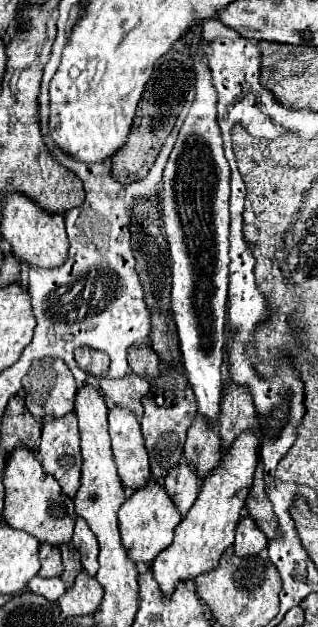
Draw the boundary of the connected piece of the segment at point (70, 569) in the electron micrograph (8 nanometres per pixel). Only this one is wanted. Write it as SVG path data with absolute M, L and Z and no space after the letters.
M67 543L59 549L61 549L61 555L63 555L63 567L65 567L65 571L61 573L61 579L67 587L71 587L75 583L75 577L83 571L83 567L79 563L79 551L75 551L75 547L71 543Z

